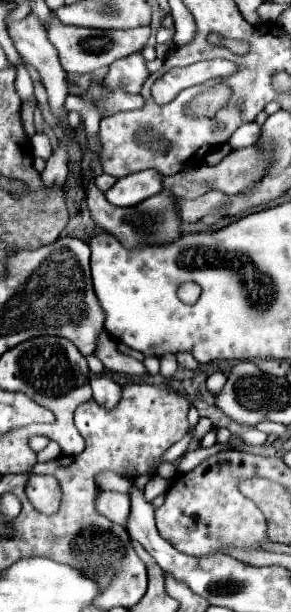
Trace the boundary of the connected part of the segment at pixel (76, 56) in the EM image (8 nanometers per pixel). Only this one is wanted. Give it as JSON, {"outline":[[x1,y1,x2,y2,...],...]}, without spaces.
{"outline":[[55,16,51,18,51,24,47,28,51,44,59,52,59,60,65,72,73,74,91,74,97,68,109,66,115,60,129,56,133,52,139,52,145,48,149,36,151,36,149,26,133,28,133,30,95,30,95,28,79,28,79,26,65,26,61,24]]}

